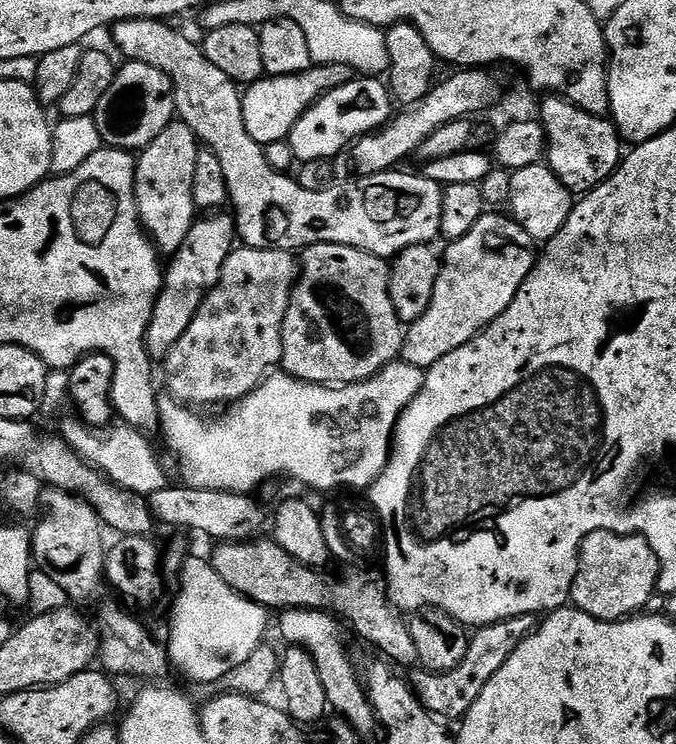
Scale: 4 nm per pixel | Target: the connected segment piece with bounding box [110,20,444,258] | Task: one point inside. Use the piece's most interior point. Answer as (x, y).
(383, 214)

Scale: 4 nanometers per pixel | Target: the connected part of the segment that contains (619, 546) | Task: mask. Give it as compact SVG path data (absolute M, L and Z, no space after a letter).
M595 531L583 540L581 564L572 583L570 600L580 612L617 623L645 609L657 593L659 580L660 559L647 539L639 534L622 536L610 531Z

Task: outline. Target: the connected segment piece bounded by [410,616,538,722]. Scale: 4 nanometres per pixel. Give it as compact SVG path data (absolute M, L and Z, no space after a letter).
M512 616L503 620L501 624L486 624L469 639L468 653L463 663L450 672L430 672L419 670L410 676L412 691L426 706L428 712L433 712L441 721L456 720L463 721L466 713L478 702L482 690L486 690L486 682L506 666L510 654L518 650L518 646L536 631L538 620L536 616Z

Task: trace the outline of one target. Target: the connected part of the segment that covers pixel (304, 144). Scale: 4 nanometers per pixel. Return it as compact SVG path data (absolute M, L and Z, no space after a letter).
M352 78L339 83L335 88L329 89L304 112L299 122L292 128L292 133L288 135L287 142L294 150L297 161L303 164L316 164L319 160L332 160L336 155L347 153L356 141L370 136L373 132L380 131L387 125L394 115L394 97L385 81L380 78Z

